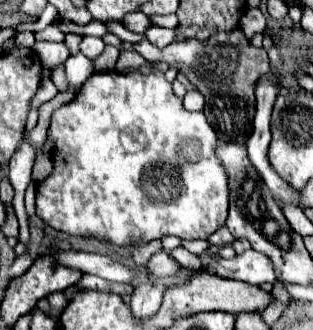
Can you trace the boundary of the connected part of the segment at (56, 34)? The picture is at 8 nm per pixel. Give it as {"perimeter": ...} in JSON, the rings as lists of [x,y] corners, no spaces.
{"perimeter":[[[51,22],[45,30],[35,32],[35,40],[37,42],[41,42],[41,40],[47,40],[47,42],[63,42],[65,40],[65,34],[59,30],[59,26],[55,22]]]}

